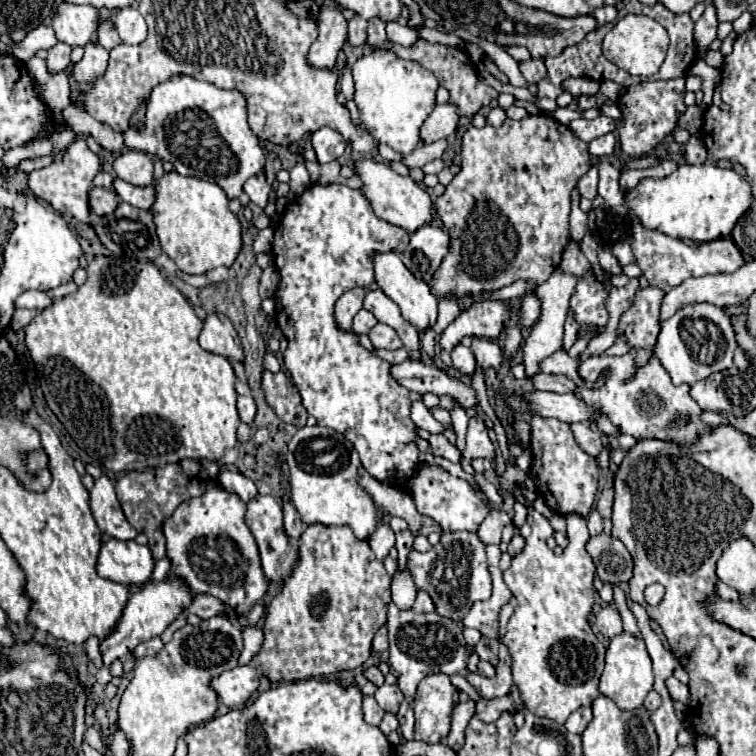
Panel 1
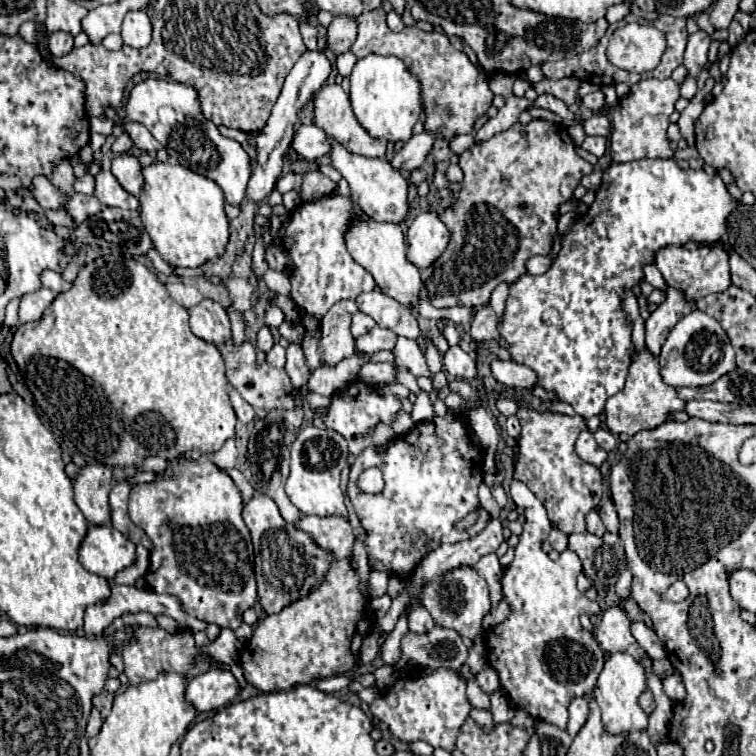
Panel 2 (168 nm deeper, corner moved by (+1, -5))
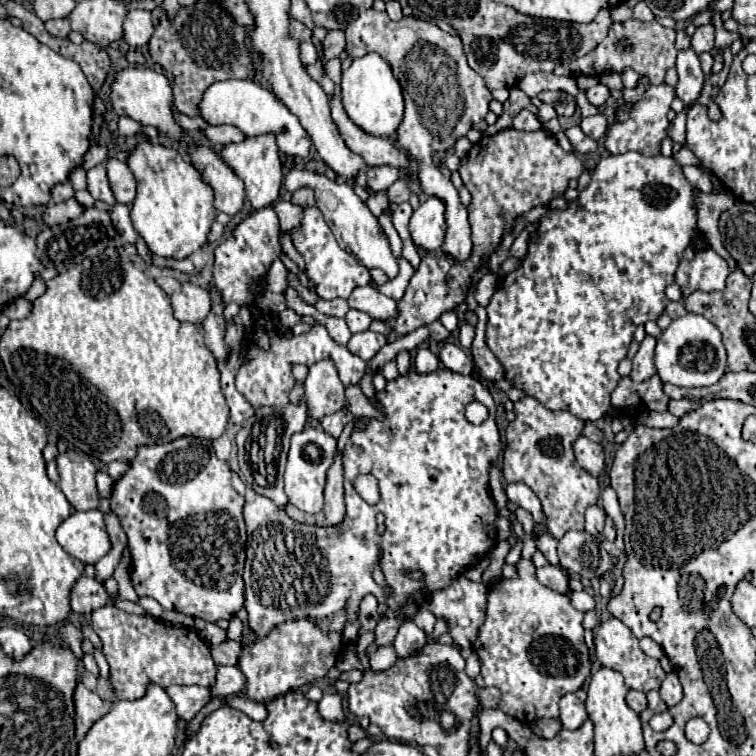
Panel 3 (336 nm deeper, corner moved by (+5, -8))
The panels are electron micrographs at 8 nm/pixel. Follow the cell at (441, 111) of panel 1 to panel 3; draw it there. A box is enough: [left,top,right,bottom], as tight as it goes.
[367,166,401,192]

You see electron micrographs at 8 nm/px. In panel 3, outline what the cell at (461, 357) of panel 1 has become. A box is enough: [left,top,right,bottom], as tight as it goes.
[439,342,473,376]

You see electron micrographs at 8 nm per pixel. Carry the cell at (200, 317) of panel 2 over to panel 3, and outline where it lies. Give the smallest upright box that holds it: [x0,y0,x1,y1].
[171,284,211,326]

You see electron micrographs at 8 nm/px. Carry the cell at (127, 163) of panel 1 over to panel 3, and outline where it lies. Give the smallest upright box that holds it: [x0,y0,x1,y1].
[107,158,135,204]

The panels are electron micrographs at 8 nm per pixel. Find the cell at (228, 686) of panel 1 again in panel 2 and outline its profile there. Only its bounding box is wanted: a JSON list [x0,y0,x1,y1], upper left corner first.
[185,669,239,713]

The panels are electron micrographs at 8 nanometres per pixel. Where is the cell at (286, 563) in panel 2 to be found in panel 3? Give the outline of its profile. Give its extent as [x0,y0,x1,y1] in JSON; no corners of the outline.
[243,370,501,636]

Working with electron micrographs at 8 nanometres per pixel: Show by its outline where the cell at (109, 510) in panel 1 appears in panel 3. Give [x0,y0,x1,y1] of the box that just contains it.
[57,450,99,510]

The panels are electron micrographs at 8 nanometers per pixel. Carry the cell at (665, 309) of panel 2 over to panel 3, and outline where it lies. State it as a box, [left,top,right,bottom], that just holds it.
[631,336,655,382]

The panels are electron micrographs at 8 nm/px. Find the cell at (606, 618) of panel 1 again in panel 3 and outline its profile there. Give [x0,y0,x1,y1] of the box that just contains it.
[595,616,665,692]

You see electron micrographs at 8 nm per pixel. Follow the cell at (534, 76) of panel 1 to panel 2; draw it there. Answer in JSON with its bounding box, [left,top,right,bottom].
[535,79,579,107]

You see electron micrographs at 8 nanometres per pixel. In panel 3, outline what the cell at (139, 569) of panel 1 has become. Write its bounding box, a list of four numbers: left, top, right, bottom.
[55,510,111,564]

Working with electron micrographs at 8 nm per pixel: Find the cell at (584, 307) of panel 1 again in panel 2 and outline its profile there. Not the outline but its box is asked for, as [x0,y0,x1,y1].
[497,159,735,417]

